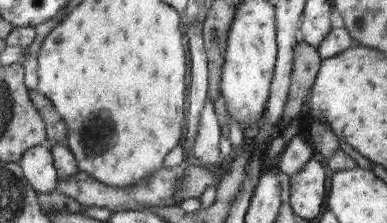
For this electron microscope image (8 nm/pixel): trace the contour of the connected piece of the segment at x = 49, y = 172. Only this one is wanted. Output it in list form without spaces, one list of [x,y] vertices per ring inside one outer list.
[[[49,145],[29,148],[20,160],[22,172],[38,192],[56,193],[58,171]]]

